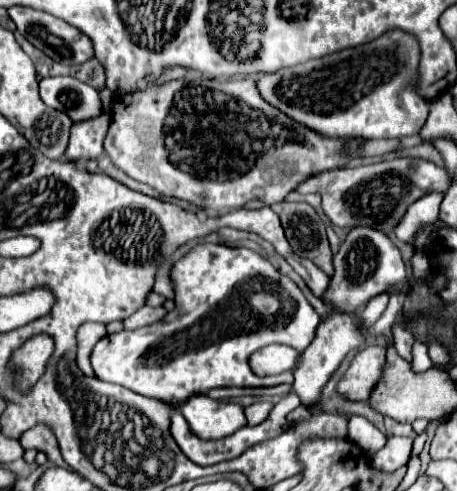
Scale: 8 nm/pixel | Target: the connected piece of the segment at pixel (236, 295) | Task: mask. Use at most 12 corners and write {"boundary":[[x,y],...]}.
{"boundary":[[250,249],[174,265],[180,311],[96,343],[96,377],[178,409],[302,351],[320,317]]}

